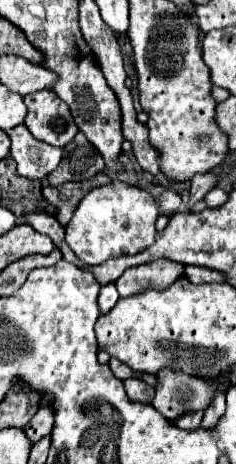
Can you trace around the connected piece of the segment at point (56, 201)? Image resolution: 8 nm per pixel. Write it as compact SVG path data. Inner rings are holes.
M101 172L97 176L93 176L91 180L81 180L81 182L65 182L61 186L45 186L43 188L43 196L47 198L49 204L53 204L59 212L57 212L57 220L67 226L75 208L79 206L79 202L85 198L87 192L91 192L91 188L103 186L111 182L111 178Z

